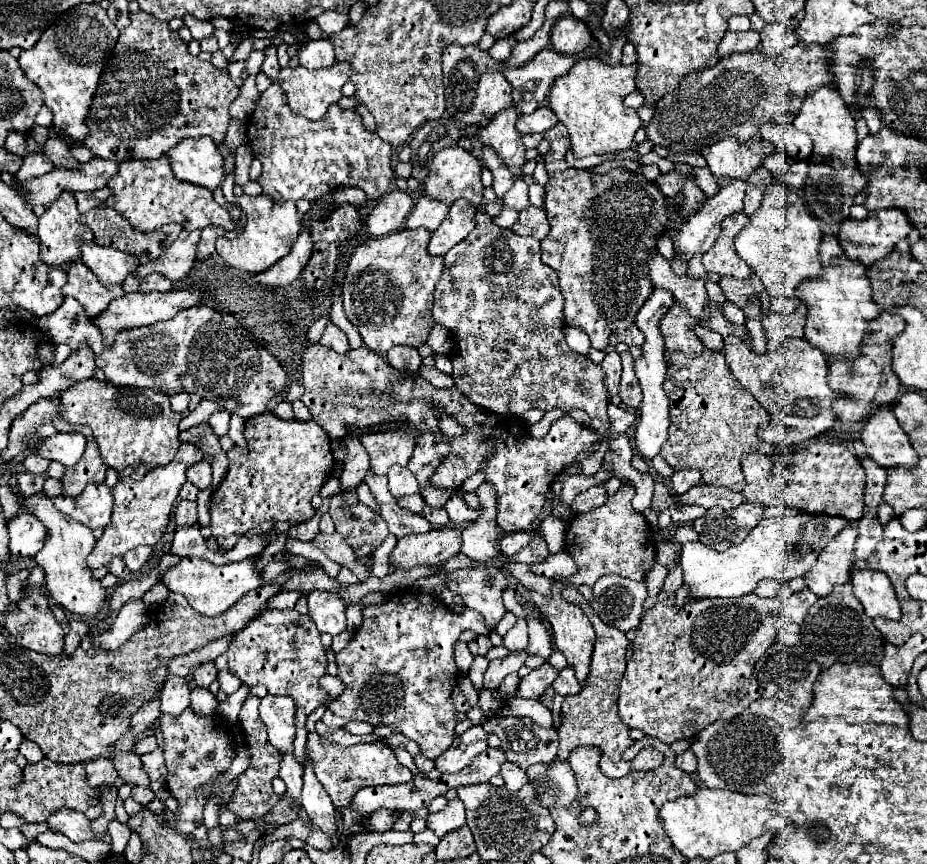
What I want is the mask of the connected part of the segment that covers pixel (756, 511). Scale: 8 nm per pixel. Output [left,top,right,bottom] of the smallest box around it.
[693,502,763,552]

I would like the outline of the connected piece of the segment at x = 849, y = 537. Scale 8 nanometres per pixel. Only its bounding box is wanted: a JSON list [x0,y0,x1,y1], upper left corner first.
[803,526,857,596]

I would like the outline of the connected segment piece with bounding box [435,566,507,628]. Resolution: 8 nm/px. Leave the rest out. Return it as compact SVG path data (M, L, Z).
M469 566L453 572L439 570L435 576L439 576L453 594L461 596L467 608L483 614L489 628L495 628L503 618L503 590L507 590L507 578L501 568Z

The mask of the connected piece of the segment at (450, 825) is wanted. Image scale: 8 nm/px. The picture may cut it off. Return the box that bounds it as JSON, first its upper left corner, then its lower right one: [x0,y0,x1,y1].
[427,798,465,838]

